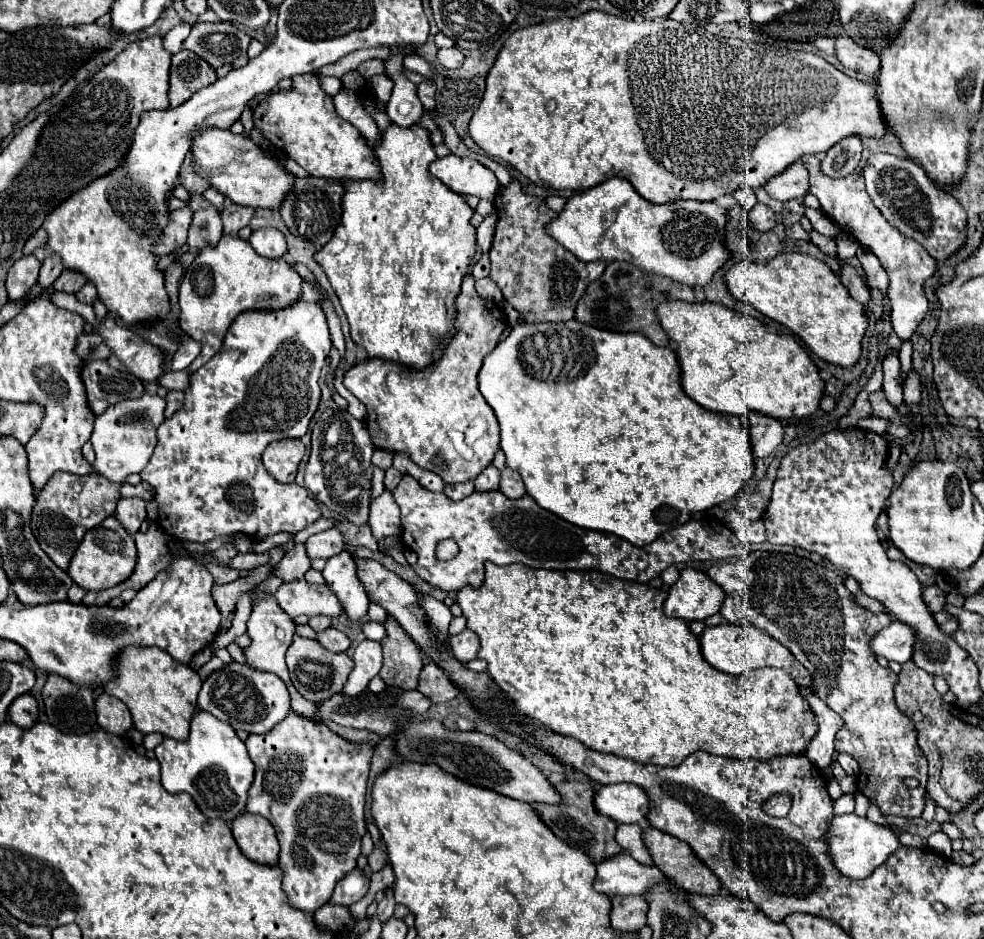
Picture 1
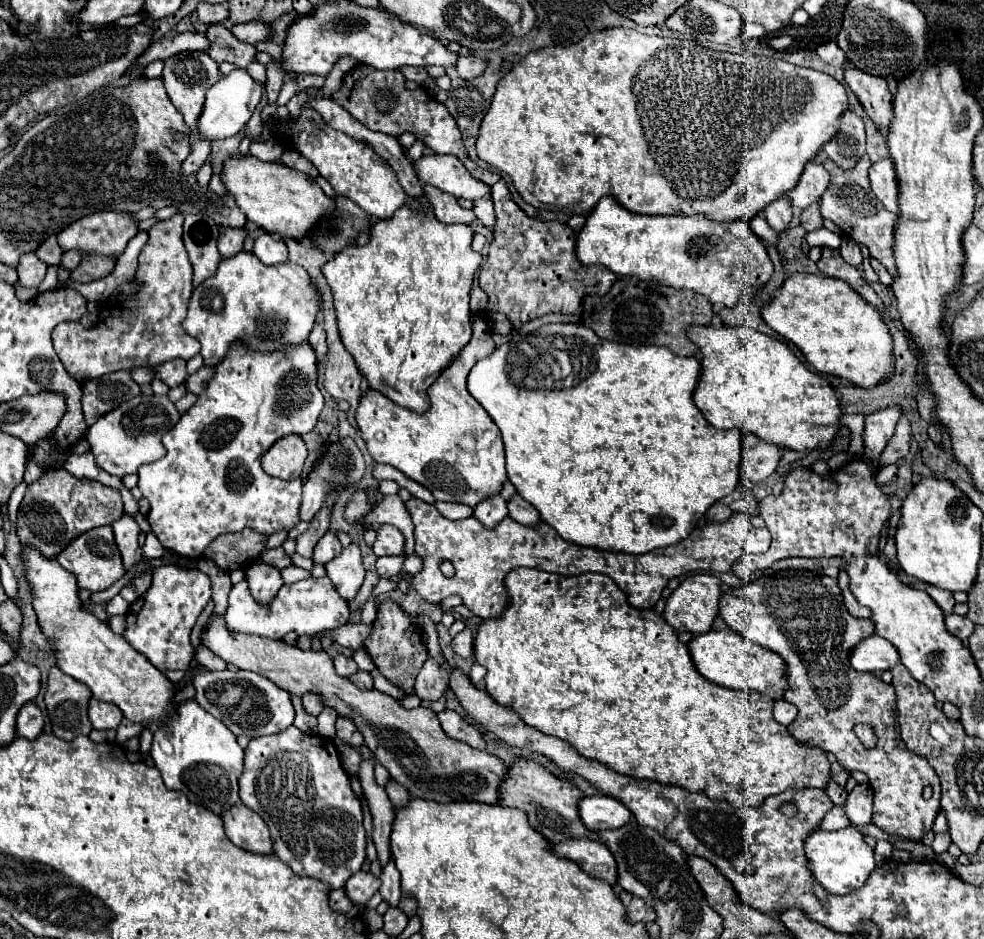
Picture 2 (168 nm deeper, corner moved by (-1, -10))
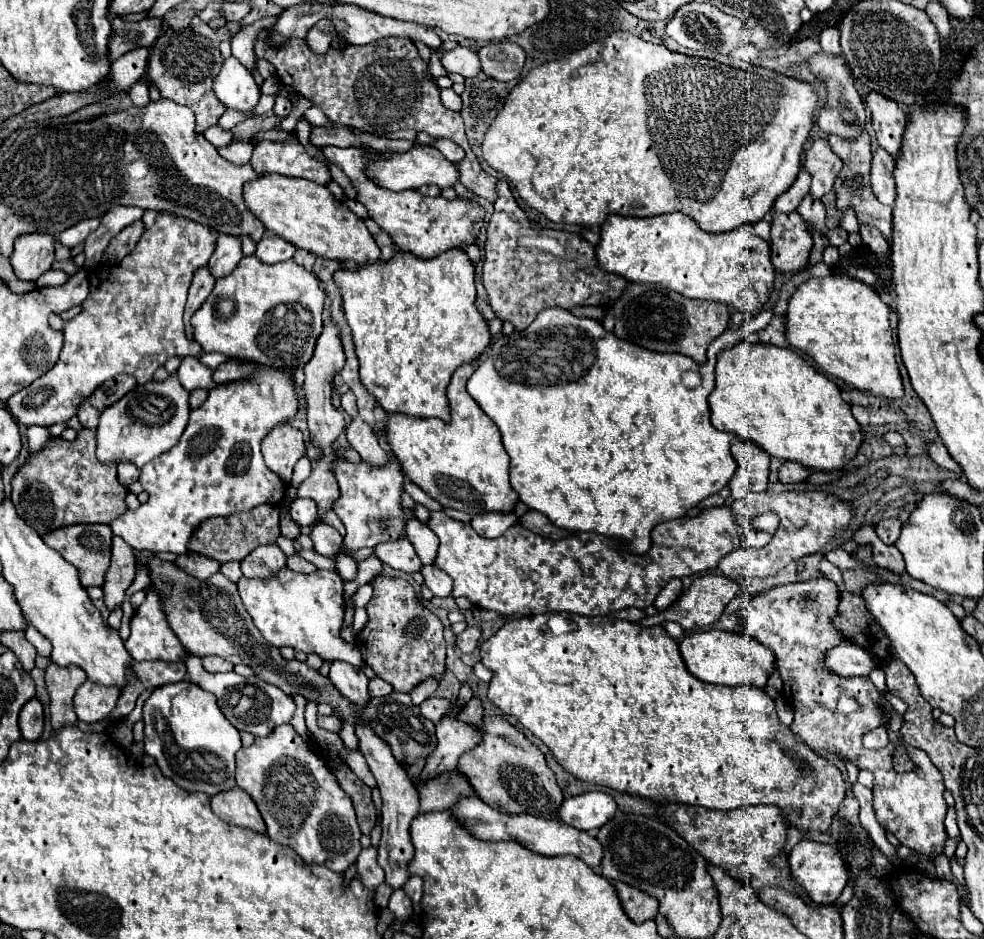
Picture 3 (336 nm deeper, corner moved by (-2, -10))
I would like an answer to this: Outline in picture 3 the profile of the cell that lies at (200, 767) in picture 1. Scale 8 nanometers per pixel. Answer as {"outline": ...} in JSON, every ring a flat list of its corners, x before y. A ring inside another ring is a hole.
{"outline":[[180,681,158,687,144,703,144,735,146,753,156,759,156,765,166,777,170,777,188,793,202,791,208,797,214,797,222,791,230,791,236,787,236,753,242,747,240,733,232,723,224,719,222,711,216,705,216,697,200,689,198,685,190,681]]}

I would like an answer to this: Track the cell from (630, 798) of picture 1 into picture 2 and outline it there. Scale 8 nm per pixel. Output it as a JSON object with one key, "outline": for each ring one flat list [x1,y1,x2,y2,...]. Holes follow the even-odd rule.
{"outline":[[609,795,583,797,577,809,579,809,579,817,583,825,595,833,605,831,605,829,619,829,631,817,631,811,621,801]]}

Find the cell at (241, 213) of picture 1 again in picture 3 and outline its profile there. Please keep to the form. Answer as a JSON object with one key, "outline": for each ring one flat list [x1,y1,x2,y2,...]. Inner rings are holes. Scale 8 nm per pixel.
{"outline":[[220,233,218,241,216,241,216,251,212,253,212,257,208,261,208,267,210,267,212,275,218,279,218,277,232,273,242,257,244,255,242,255,240,239,236,235,222,235]]}

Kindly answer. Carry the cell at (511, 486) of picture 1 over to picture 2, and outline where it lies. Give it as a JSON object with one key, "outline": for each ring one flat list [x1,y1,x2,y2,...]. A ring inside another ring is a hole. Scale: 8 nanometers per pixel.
{"outline":[[519,493,513,495,513,499,507,503,507,507,509,507,509,517,521,525,539,525,539,521,541,521,535,507,529,505,523,497,519,497]]}

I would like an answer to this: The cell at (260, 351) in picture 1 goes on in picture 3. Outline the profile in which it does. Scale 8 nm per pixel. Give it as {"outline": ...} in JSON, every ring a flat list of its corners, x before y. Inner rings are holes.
{"outline":[[254,363,254,375,248,377,248,379,240,379,240,381,230,381,230,383,224,383,224,385,216,385,212,391,208,391,208,399,198,407,198,409,192,409,190,413,190,421,188,421,188,427,186,431,182,433,180,441,176,447,172,447,168,453,152,459,148,465,144,465,140,469,140,483,144,487,144,491,150,495,150,499,138,507,136,511,126,511,124,515,120,515,116,521,112,521,112,533,114,535,120,535,128,545,132,545,132,549,136,551,142,551,142,549,148,549,152,553,158,553,158,551,172,551,176,555,182,555,188,551,188,543,190,543,190,537,192,533,198,529,198,525,202,525,208,517,228,517,232,513,242,513,242,511,248,511,248,509,254,509,258,505,280,505,284,501,284,495,286,495,286,485,280,481,278,475,274,475,266,465,264,465,264,459,262,459,262,453,260,453,260,441,278,425,282,423,288,423,288,419,296,417,298,413,298,393,296,393,296,383,294,383,294,377,292,373,284,371,284,369,274,369,274,367,266,367,266,365,260,365,260,363]]}

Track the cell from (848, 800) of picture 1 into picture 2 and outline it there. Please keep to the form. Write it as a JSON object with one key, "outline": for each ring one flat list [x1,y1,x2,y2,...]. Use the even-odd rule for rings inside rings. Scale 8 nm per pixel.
{"outline":[[857,785,845,805,845,813,853,825,869,825,873,809,873,791,869,785]]}

